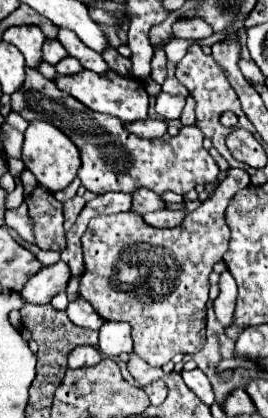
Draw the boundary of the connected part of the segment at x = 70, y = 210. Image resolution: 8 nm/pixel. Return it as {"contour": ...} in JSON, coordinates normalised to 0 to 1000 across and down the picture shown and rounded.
{"contour":[[[280,469],[280,474],[265,474],[257,483],[243,483],[243,488],[235,488],[235,512],[243,512],[243,545],[250,545],[250,550],[257,550],[257,545],[280,536],[280,526],[287,526],[295,507],[310,502],[310,493],[317,493],[317,478],[310,478],[302,469]]]}

